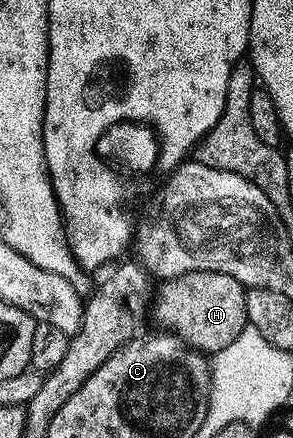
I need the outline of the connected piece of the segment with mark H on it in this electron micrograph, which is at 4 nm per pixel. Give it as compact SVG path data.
M192 272L184 274L180 278L173 278L163 286L165 286L164 295L161 298L159 295L154 310L160 313L161 320L168 325L165 327L171 328L189 346L201 352L215 352L226 348L226 344L230 344L230 340L238 337L244 331L244 327L248 325L246 287L238 280L234 280L234 276L226 276L222 272Z

